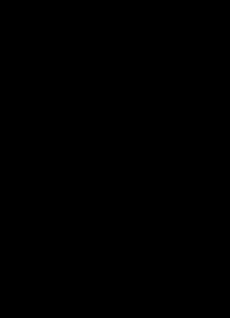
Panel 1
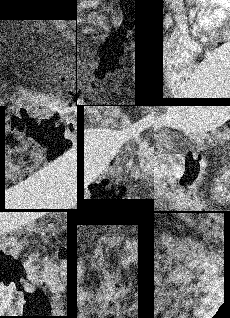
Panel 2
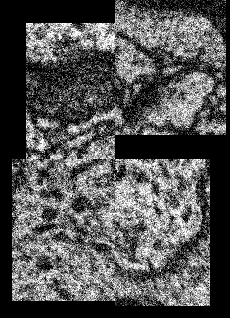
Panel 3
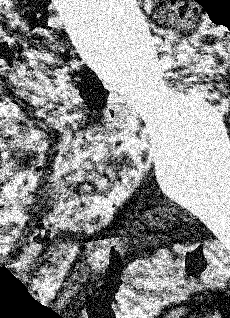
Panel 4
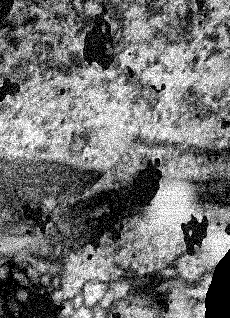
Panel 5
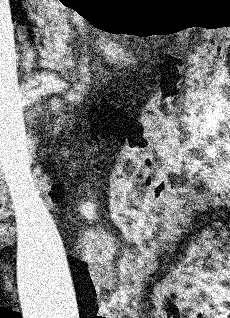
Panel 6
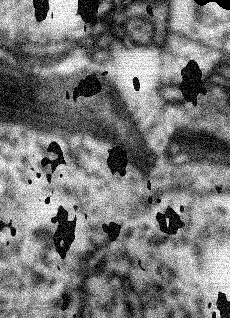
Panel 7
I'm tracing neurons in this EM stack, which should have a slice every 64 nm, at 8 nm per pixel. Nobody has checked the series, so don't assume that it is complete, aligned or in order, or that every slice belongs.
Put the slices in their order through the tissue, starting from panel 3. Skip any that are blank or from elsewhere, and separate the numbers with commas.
3, 7, 5, 4, 2, 6

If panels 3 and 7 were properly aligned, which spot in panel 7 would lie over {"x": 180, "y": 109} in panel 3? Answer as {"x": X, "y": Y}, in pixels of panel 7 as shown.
{"x": 188, "y": 54}

